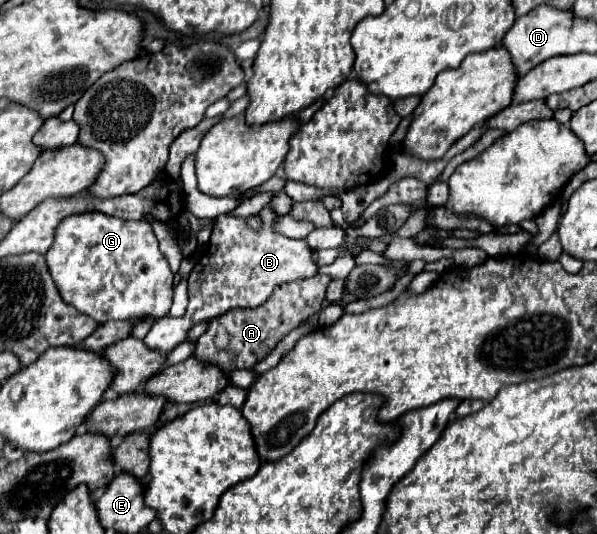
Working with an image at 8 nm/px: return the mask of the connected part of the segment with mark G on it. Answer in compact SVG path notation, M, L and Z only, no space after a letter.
M83 212L79 216L69 216L67 220L63 220L63 224L59 224L59 230L55 232L55 244L49 248L49 252L45 254L47 256L47 264L51 268L51 274L53 274L53 280L55 284L59 284L59 292L63 296L63 300L67 300L67 304L75 306L79 312L95 318L95 320L101 320L101 322L107 322L107 320L131 320L131 318L163 318L169 314L169 308L171 308L171 300L173 300L173 272L169 268L169 262L165 260L165 256L159 252L157 248L157 238L153 234L153 228L151 224L143 222L143 224L135 224L135 220L111 220L111 216L99 216L99 212Z

